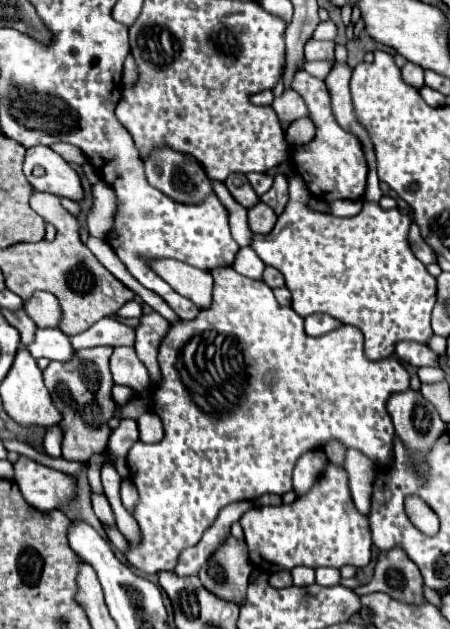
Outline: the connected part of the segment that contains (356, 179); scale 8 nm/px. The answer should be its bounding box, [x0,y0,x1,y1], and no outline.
[290,72,368,202]

